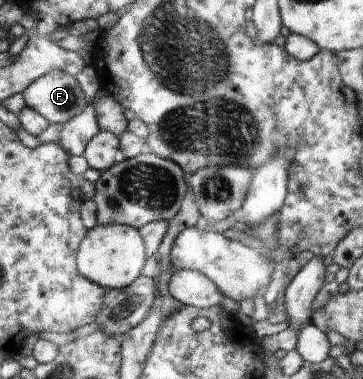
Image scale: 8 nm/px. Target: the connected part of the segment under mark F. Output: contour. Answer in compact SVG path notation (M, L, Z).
M60 69L49 71L21 93L26 107L43 115L50 124L62 125L89 105L77 77Z

